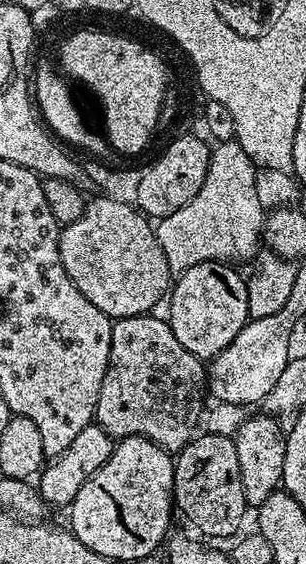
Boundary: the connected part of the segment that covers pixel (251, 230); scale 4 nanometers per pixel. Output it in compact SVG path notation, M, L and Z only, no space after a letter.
M224 140L212 148L202 189L183 209L175 209L156 224L157 240L170 265L251 259L258 252L264 208L255 189L256 175L257 168L236 140Z

